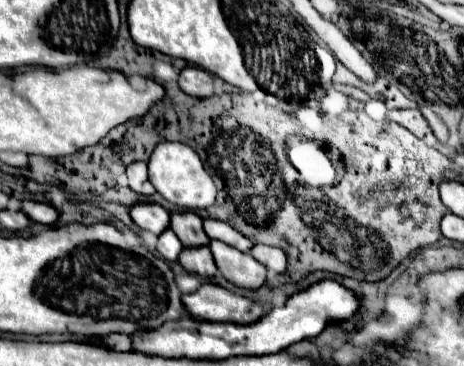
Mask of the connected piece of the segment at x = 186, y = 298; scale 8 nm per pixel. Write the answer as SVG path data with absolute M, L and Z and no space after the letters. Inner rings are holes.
M202 285L198 291L182 295L182 305L188 315L200 317L204 321L228 321L228 323L254 323L262 317L262 307L252 303L250 299L218 287L218 285Z

